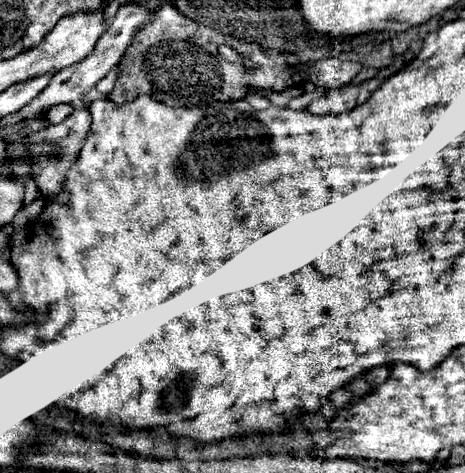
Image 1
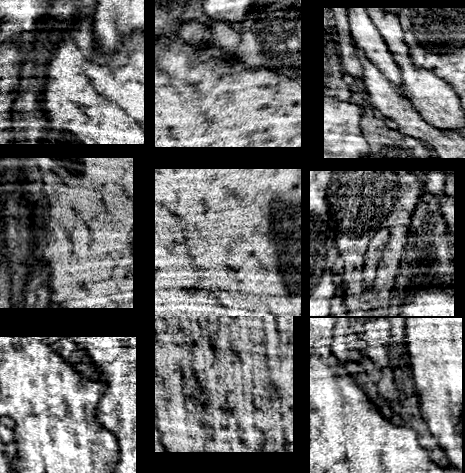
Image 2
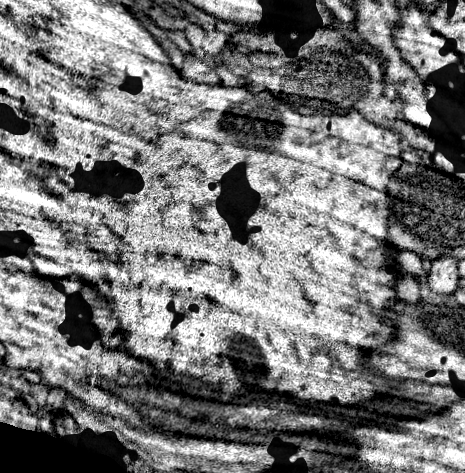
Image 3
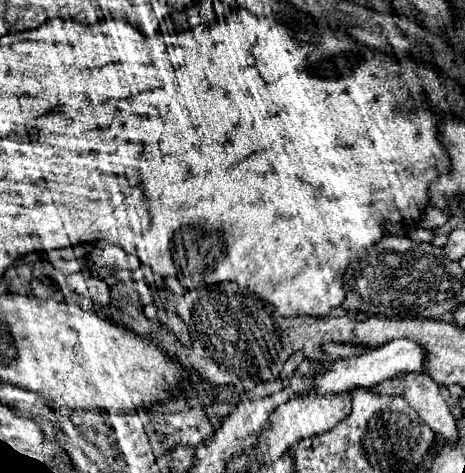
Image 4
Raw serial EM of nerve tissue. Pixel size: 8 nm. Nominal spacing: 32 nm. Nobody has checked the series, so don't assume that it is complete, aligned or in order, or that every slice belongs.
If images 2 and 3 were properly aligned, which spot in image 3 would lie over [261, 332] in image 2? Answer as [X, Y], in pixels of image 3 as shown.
[142, 128]

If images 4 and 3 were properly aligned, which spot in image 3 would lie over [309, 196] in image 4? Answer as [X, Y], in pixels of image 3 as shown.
[307, 209]

